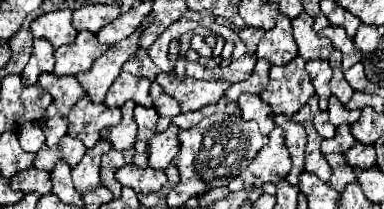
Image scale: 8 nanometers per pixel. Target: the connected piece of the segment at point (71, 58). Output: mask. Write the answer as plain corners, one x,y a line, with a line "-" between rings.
79,31
71,45
55,49
55,75
77,75
89,71
93,61
107,49
109,45
101,45
91,31

